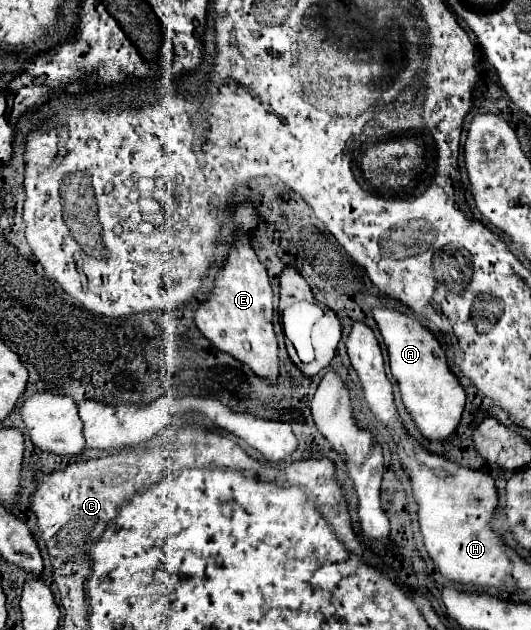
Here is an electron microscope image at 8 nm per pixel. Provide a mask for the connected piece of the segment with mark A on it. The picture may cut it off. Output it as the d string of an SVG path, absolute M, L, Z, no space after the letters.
M372 309L372 317L388 349L390 371L400 385L402 401L424 437L436 441L450 435L462 417L466 391L450 371L444 349L428 327L396 309Z

